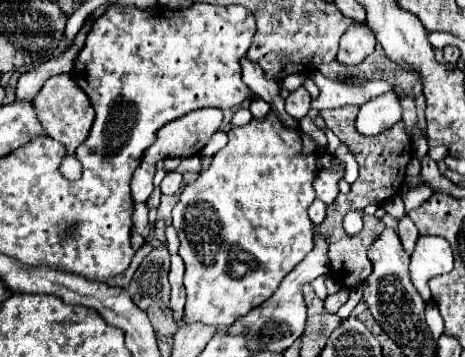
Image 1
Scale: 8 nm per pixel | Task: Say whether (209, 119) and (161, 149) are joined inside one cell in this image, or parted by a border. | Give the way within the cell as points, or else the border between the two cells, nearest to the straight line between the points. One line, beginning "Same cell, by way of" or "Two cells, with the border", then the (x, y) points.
Same cell, by way of (187, 135)

